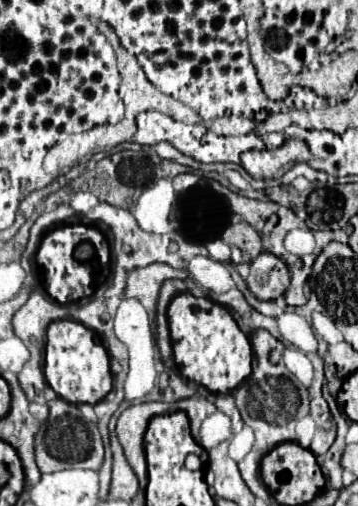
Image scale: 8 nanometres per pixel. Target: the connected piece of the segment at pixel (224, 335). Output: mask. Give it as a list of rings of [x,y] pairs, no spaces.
[[[179,293],[167,309],[173,359],[181,375],[197,385],[203,385],[215,395],[233,391],[251,373],[251,345],[247,335],[237,327],[231,313],[207,299],[191,293]]]

